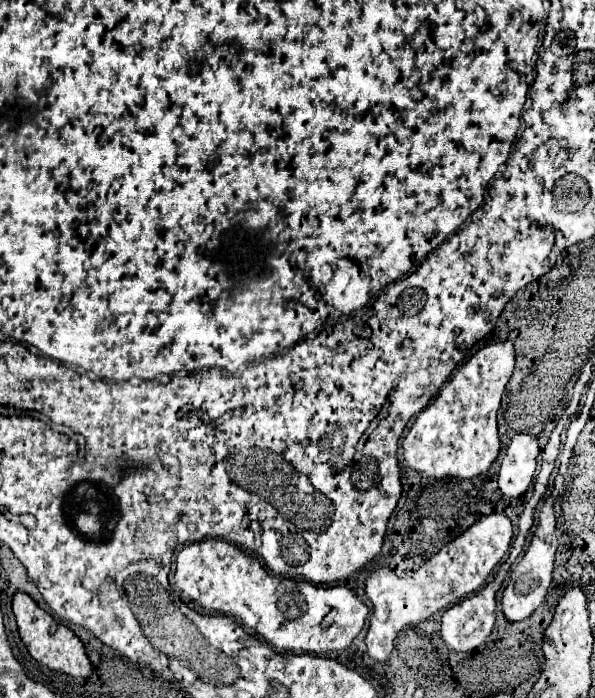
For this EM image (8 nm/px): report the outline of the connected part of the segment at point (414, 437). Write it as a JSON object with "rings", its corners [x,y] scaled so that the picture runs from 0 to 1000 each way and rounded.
{"rings":[[[861,490],[820,493],[803,501],[703,593],[676,633],[682,668],[716,685],[733,688],[797,685],[817,676],[840,648],[837,587],[847,567],[847,550],[854,550],[864,530],[867,501]]]}

